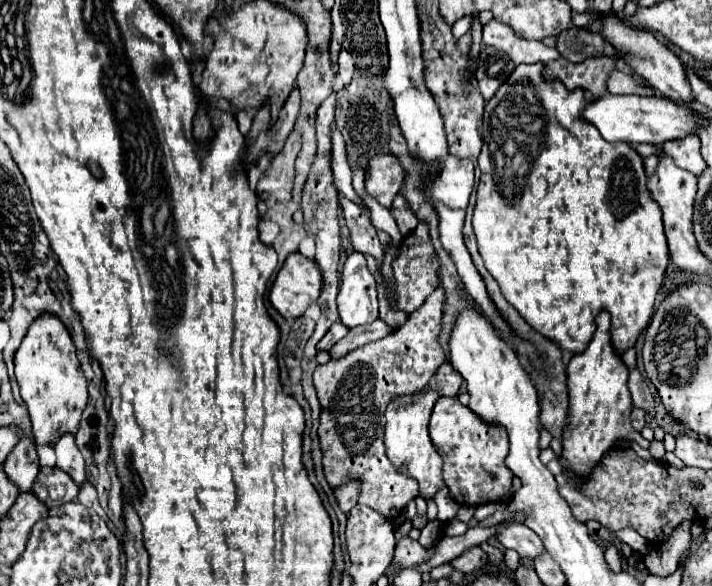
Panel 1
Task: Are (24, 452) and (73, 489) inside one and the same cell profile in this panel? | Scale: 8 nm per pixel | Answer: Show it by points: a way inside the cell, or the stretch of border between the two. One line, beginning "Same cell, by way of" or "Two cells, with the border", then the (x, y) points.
Two cells, with the border (30, 493), (30, 491), (32, 490), (32, 485), (35, 483), (36, 477), (39, 475), (39, 470), (42, 468)

